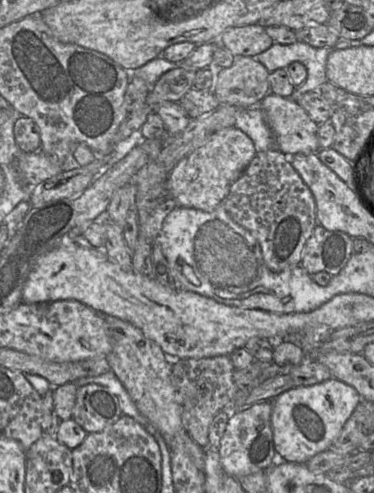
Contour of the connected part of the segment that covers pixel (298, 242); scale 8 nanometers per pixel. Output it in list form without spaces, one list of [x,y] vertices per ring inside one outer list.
[[[278,149],[256,153],[220,205],[257,239],[271,271],[279,272],[301,262],[305,243],[317,225],[316,204],[289,156]]]

